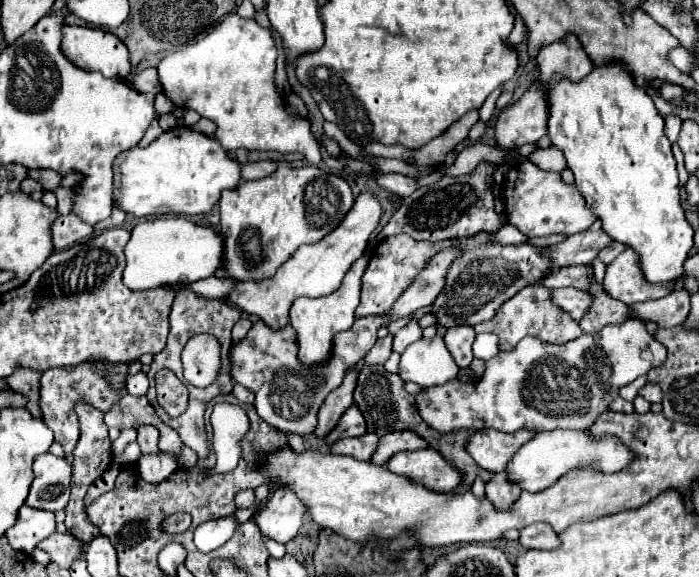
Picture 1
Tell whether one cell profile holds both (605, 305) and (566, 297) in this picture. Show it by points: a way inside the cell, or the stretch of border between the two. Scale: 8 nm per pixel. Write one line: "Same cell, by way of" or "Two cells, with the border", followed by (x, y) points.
Two cells, with the border (579, 323), (581, 321), (581, 318), (583, 318), (583, 316), (589, 311), (589, 308), (591, 308), (592, 304), (592, 296), (586, 290)

